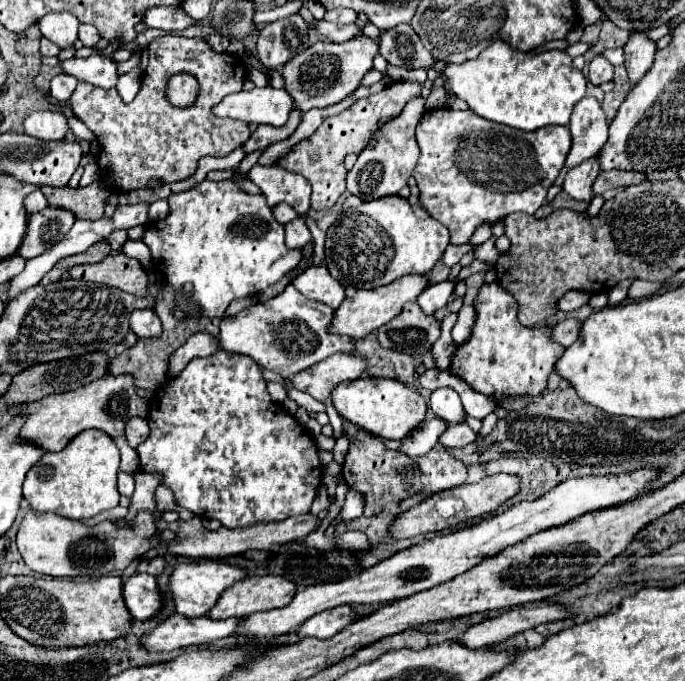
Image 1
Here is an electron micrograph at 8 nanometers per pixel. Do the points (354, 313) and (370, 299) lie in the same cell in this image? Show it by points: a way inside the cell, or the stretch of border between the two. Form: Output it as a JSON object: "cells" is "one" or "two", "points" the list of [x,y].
{"cells":"one","points":[[355,314]]}

